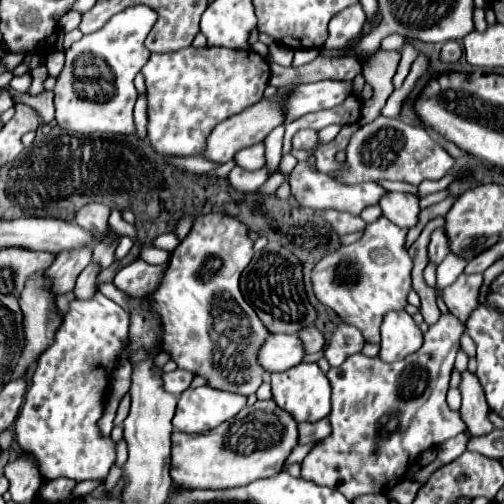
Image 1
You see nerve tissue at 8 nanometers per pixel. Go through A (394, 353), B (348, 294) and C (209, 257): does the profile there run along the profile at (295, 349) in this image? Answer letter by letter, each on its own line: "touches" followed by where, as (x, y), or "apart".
A: apart
B: apart
C: touches (257, 355)

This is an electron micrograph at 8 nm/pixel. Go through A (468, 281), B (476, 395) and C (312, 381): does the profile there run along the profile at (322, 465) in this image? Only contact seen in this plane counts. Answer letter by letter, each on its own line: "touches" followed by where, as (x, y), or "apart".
A: touches (457, 318)
B: touches (463, 420)
C: touches (331, 392)

